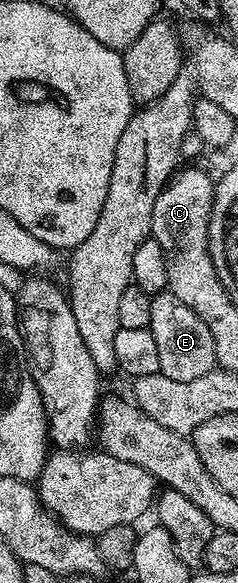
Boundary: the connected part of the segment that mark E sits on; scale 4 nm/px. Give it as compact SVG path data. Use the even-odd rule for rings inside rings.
M170 290L162 291L152 298L152 321L149 326L152 338L160 356L158 374L168 377L177 383L196 381L196 377L204 377L204 373L215 370L216 345L212 341L212 333L208 333L208 325L177 299Z

